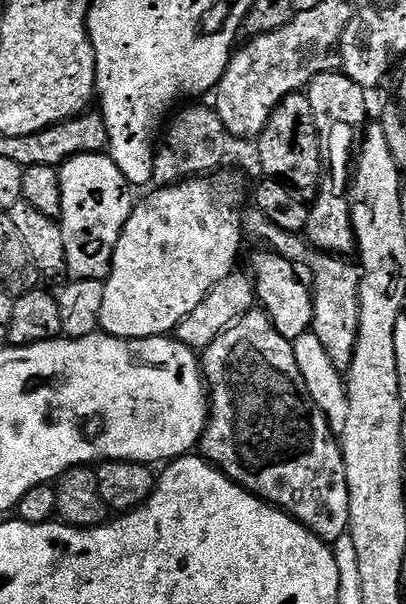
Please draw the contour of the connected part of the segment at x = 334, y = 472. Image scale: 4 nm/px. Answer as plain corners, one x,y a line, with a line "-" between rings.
250,310
237,320
201,354
201,369
209,391
207,426
203,429
201,454
239,486
257,495
262,502
296,518
310,534
332,544
349,530
349,504
344,486
343,452
336,435
313,404
301,368
297,368
293,343
272,324
267,311

